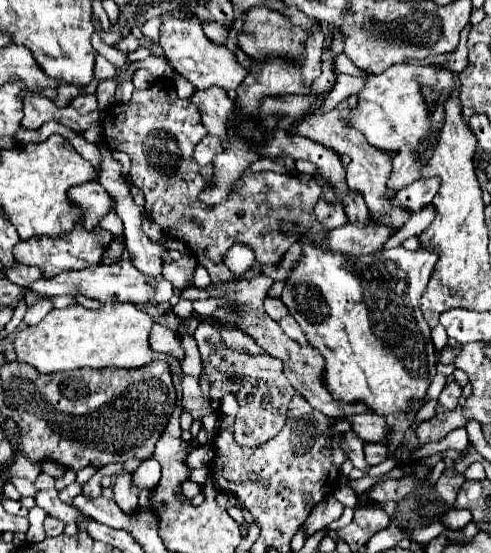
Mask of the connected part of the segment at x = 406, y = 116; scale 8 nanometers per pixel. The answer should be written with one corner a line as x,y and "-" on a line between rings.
394,64
382,74
368,74
366,86
358,92
358,106
350,110
346,122
360,130
368,144
392,154
392,174
386,186
384,198
392,198
398,190
412,184
416,178
416,146
420,140
432,130
440,130
440,122
444,120
442,106
436,106
434,114
428,114
428,106
422,98
420,86
432,86
440,92
440,98
448,98
456,84
452,74
446,68
436,66
412,66
412,64

